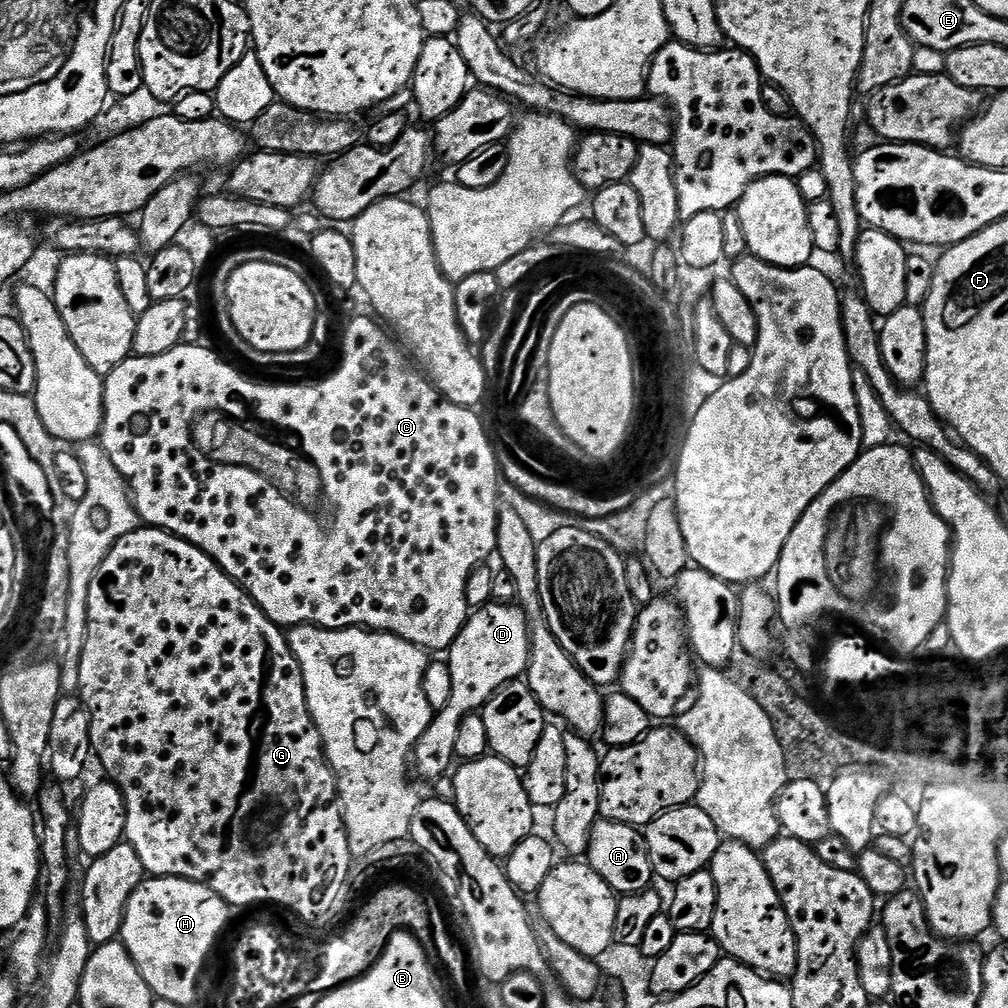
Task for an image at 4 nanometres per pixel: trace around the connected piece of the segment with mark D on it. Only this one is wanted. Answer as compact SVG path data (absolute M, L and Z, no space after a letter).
M493 602L469 615L458 638L446 652L450 678L454 678L454 691L450 693L450 702L446 702L444 709L433 715L426 734L418 738L414 753L415 775L417 772L424 780L440 780L453 771L452 760L457 759L458 726L462 726L468 716L479 713L499 688L521 679L527 673L529 658L528 619L515 603Z

